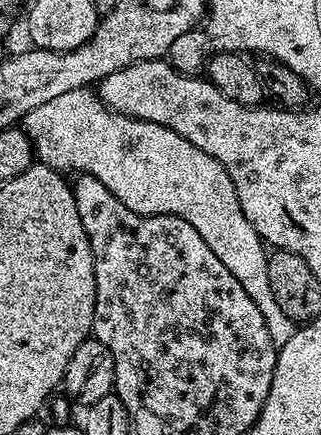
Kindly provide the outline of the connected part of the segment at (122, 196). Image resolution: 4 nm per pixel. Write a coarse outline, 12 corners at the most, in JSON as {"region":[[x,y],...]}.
{"region":[[85,87],[21,120],[38,162],[176,215],[261,309],[297,324],[221,161]]}

